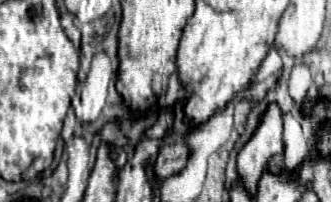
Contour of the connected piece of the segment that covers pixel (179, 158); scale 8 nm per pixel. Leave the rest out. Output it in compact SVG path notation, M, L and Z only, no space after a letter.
M181 140L177 146L161 146L159 148L159 156L153 164L153 174L159 182L167 180L169 176L181 172L189 160L189 146L185 140Z

